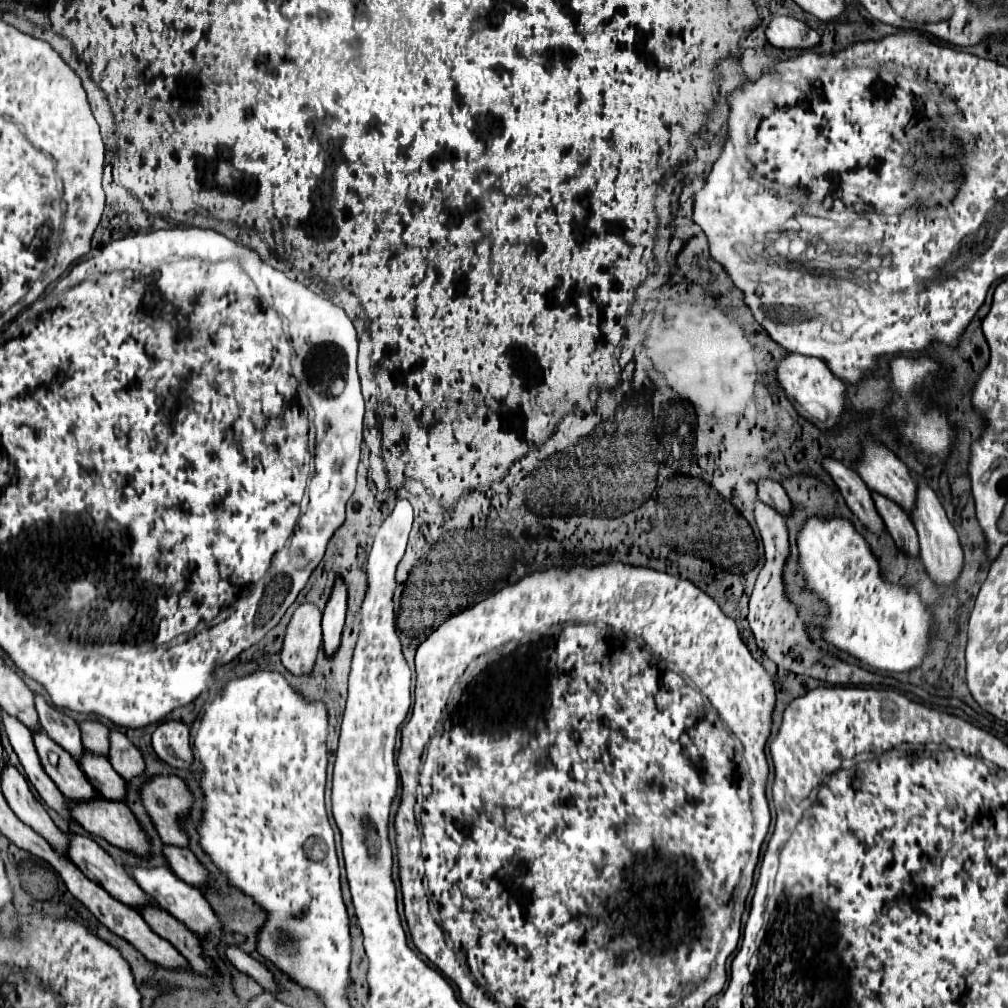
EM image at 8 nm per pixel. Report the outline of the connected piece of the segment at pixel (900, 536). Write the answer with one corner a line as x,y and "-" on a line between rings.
871,491
871,497
875,501
877,513
881,515
881,519
885,523
885,529
891,533
891,537
897,541
897,545
901,545
901,549
905,549
905,553
913,553
913,557
919,555
917,531
911,523
911,517
907,515
907,511
877,491

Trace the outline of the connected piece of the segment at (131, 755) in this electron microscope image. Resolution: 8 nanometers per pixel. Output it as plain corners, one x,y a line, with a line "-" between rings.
109,731
109,763
123,779
131,779
145,769
139,749
121,731

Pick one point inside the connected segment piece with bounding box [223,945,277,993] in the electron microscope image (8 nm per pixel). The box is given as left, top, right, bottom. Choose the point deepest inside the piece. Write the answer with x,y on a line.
239,959

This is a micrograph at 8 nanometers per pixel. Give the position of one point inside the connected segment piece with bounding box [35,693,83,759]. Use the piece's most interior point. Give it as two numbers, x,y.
63,730

